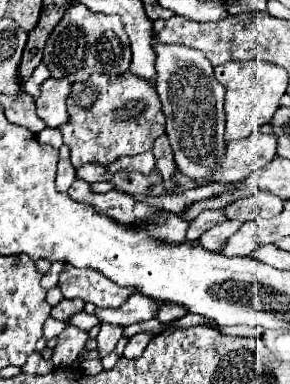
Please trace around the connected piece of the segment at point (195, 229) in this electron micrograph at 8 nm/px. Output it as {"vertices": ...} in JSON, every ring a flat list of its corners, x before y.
{"vertices":[[218,209,218,211,202,211,202,213,190,223,190,227,188,227,188,231,186,231,186,239,188,239,188,241,200,239,200,235,202,235,204,231,208,231,210,227,214,227,216,223,222,223,222,221,226,221,226,217,222,217,222,209]]}

